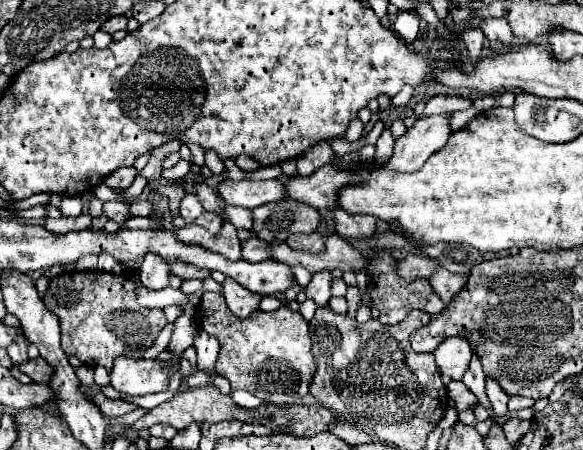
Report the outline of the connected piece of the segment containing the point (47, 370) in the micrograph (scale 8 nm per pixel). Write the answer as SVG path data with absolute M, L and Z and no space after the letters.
M38 357L38 359L30 359L26 365L22 365L20 371L24 371L36 383L48 383L54 375L54 365L50 365L46 359Z

